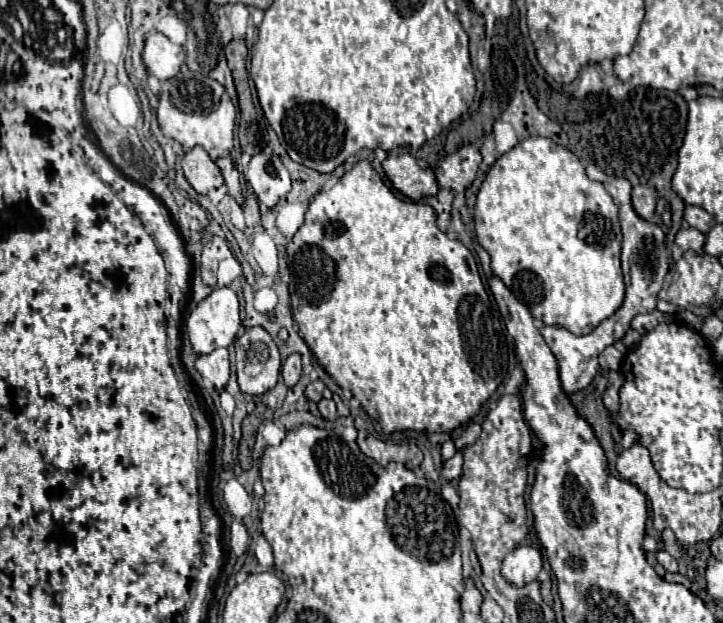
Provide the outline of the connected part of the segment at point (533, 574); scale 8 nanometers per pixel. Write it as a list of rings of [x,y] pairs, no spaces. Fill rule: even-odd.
[[[517,546],[513,552],[509,552],[503,560],[501,574],[511,586],[525,586],[533,582],[543,568],[543,556],[533,546]]]

